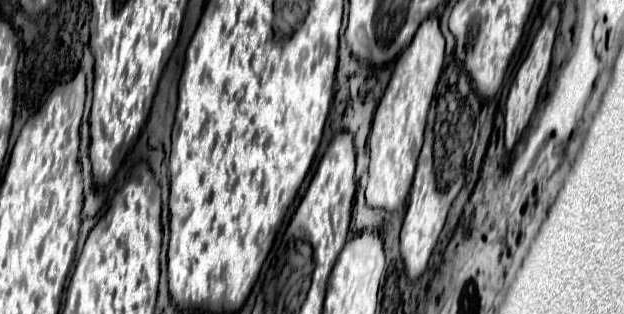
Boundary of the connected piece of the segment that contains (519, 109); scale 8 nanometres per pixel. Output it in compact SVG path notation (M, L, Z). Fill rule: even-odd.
M544 21L542 29L538 31L532 47L530 47L530 53L528 57L524 59L524 63L520 65L518 73L516 73L516 79L510 87L510 95L508 95L508 101L506 101L506 151L510 153L516 145L516 141L520 139L520 135L524 133L526 125L530 123L530 117L534 113L534 107L536 107L536 101L538 101L538 95L540 95L540 89L546 81L546 75L548 75L548 69L550 69L550 59L552 59L552 47L554 47L554 35L556 35L556 25L554 21L550 21L550 27L548 27L548 21Z

